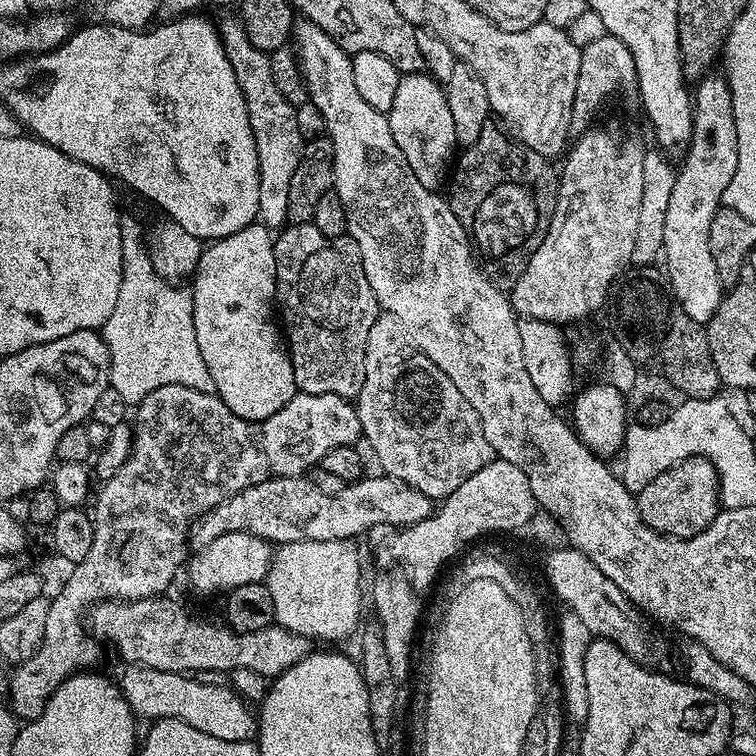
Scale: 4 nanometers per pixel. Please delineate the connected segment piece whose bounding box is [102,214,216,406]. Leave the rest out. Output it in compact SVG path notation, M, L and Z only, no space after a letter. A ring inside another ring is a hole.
M121 215L122 230L122 286L114 314L106 318L102 335L110 356L108 382L118 390L130 406L139 404L140 397L150 394L152 388L173 384L190 386L190 390L215 393L214 378L202 362L198 338L194 334L194 306L187 287L163 280L156 273L148 256L142 228L134 217Z

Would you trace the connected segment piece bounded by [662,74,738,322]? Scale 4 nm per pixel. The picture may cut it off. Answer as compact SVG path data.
M709 74L695 85L692 111L692 141L688 143L688 150L682 157L684 165L681 168L679 166L674 190L671 191L666 211L662 260L668 263L668 283L686 314L690 314L690 318L706 322L712 317L714 310L718 310L722 295L718 266L714 266L714 258L710 254L710 222L714 222L716 213L720 211L726 186L730 186L730 178L734 178L734 170L738 170L738 130L734 122L734 102L728 81L723 75Z

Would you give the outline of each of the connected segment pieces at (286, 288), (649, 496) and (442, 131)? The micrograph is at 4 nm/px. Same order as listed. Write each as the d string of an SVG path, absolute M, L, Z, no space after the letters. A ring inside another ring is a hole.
M309 222L285 227L275 237L272 249L276 263L275 303L297 389L306 394L359 397L370 326L374 326L382 309L366 278L358 246L347 234L326 238Z
M691 456L670 470L658 474L641 492L635 493L641 518L664 536L692 536L706 530L710 522L722 511L720 479L715 466L704 456Z
M403 73L394 94L393 105L386 113L394 142L418 182L432 191L439 191L449 177L457 143L454 134L454 118L446 101L443 85L427 73Z

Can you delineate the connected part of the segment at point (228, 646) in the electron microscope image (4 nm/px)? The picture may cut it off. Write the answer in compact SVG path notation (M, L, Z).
M163 595L153 596L151 600L102 600L92 605L86 612L86 628L93 640L105 645L113 644L116 652L128 666L139 666L163 672L181 674L204 674L200 672L225 672L231 674L236 670L252 670L265 678L275 678L290 670L308 653L313 651L311 639L290 629L273 626L254 630L253 632L234 632L220 624L207 624L204 620L195 620L176 600L164 600Z

